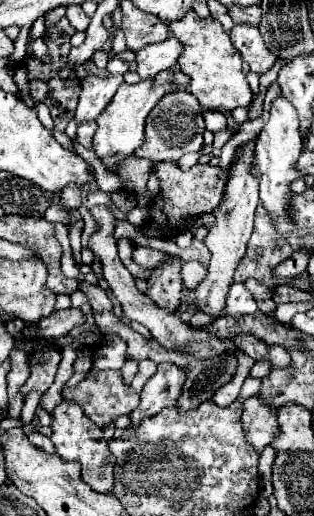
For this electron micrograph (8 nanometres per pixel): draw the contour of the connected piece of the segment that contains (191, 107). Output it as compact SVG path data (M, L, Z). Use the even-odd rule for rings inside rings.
M172 91L164 95L158 105L150 111L146 119L146 139L144 145L134 153L136 157L158 161L178 161L184 153L200 151L204 143L204 117L198 99L190 91Z

